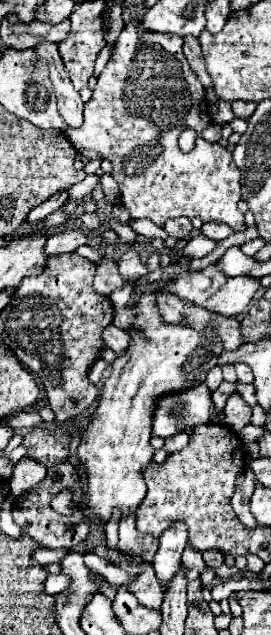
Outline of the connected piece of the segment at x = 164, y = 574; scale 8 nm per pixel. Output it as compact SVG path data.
M184 522L172 524L160 536L160 550L154 556L154 570L162 584L172 580L172 576L180 568L180 556L186 544L188 544L188 526Z

